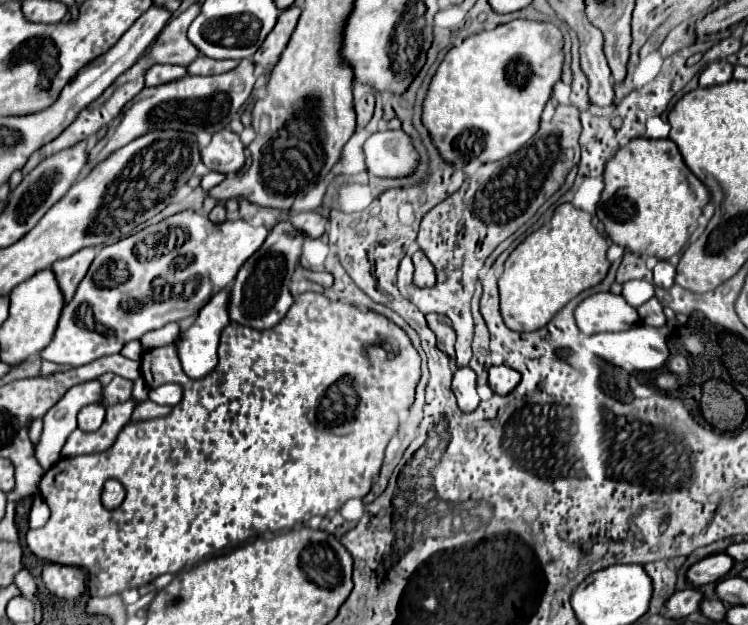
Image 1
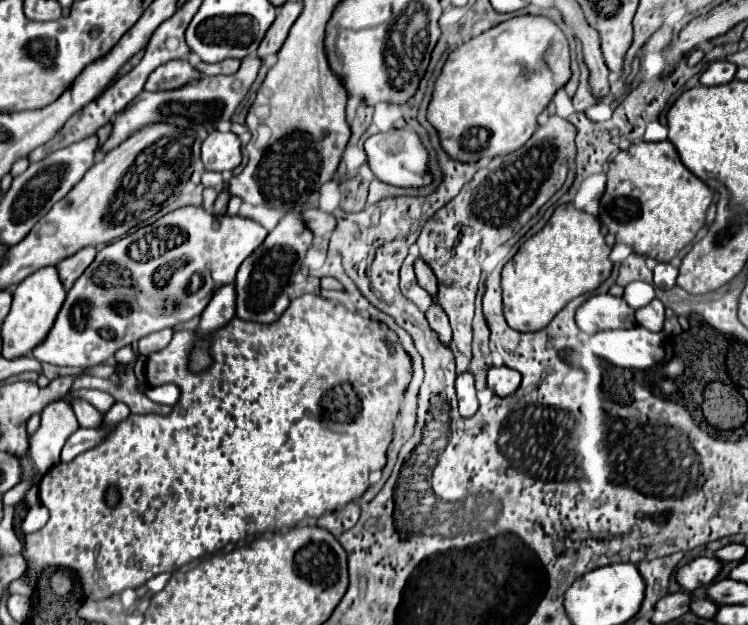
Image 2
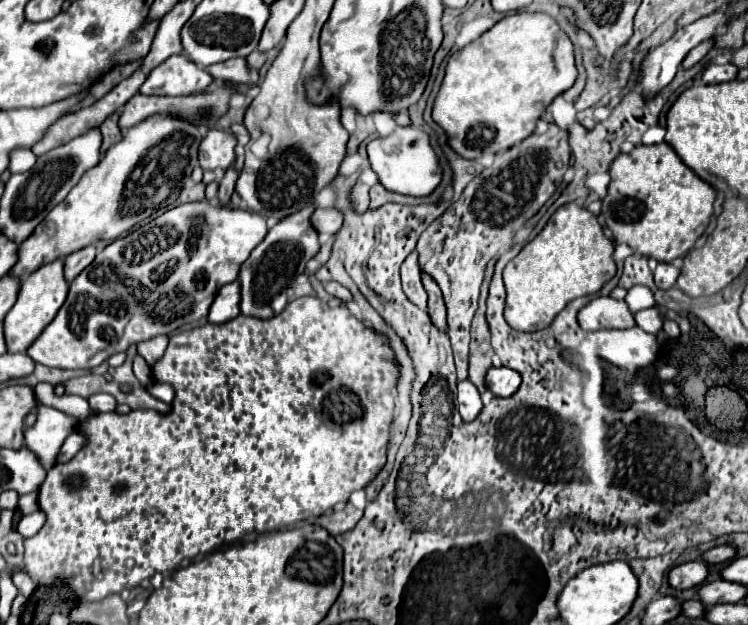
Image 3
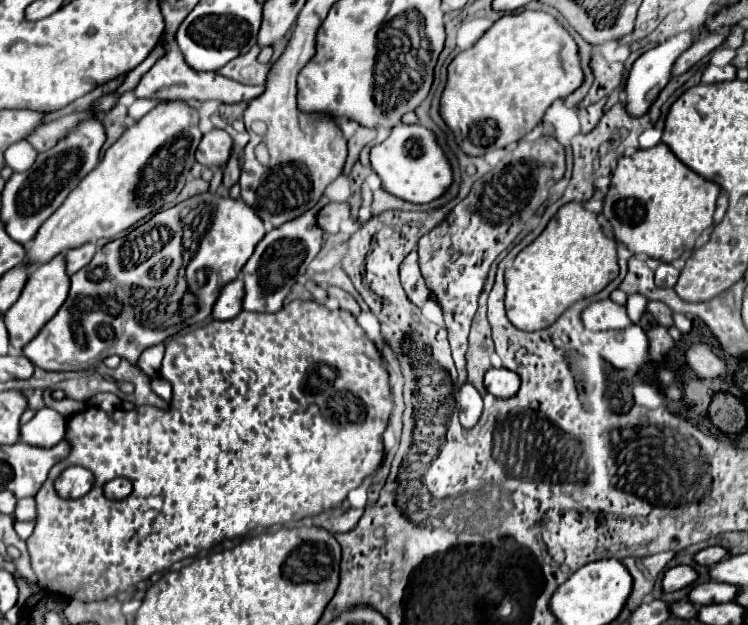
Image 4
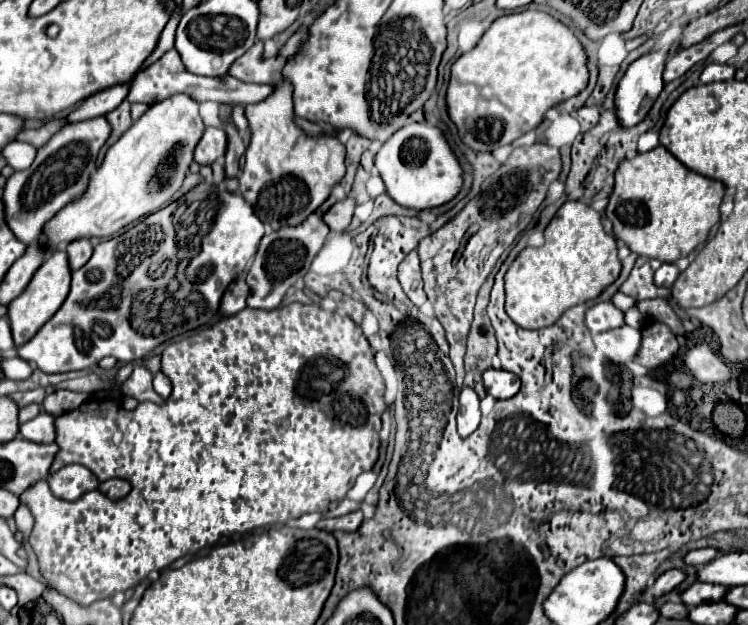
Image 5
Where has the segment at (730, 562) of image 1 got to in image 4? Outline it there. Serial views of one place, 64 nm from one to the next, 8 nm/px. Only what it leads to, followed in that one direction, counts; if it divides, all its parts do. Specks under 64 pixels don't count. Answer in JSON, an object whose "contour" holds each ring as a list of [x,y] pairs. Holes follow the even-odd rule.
{"contour":[[[674,566],[674,568],[666,570],[662,588],[664,588],[664,592],[676,592],[676,590],[686,588],[692,582],[696,582],[696,578],[698,578],[698,572],[692,566]]]}

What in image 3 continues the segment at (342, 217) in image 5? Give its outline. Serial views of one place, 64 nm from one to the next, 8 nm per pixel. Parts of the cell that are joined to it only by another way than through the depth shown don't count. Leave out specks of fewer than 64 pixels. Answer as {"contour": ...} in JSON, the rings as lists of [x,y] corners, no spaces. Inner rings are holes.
{"contour":[[[316,208],[310,216],[310,222],[312,226],[316,226],[316,232],[318,234],[336,234],[342,226],[342,214],[332,208],[332,210],[322,210],[322,208]]]}

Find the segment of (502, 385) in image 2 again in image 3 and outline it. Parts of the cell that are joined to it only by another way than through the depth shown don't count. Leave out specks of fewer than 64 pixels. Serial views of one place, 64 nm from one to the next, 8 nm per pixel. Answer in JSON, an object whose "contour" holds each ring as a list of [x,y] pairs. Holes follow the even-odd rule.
{"contour":[[[490,368],[486,374],[486,386],[496,394],[496,396],[512,396],[518,386],[520,386],[520,374],[510,368]]]}

